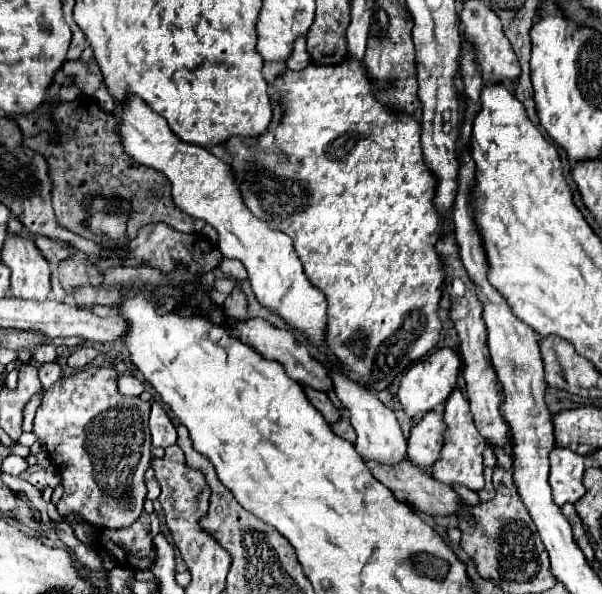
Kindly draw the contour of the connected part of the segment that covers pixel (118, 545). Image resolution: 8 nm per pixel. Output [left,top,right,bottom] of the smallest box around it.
[99,513,155,571]

